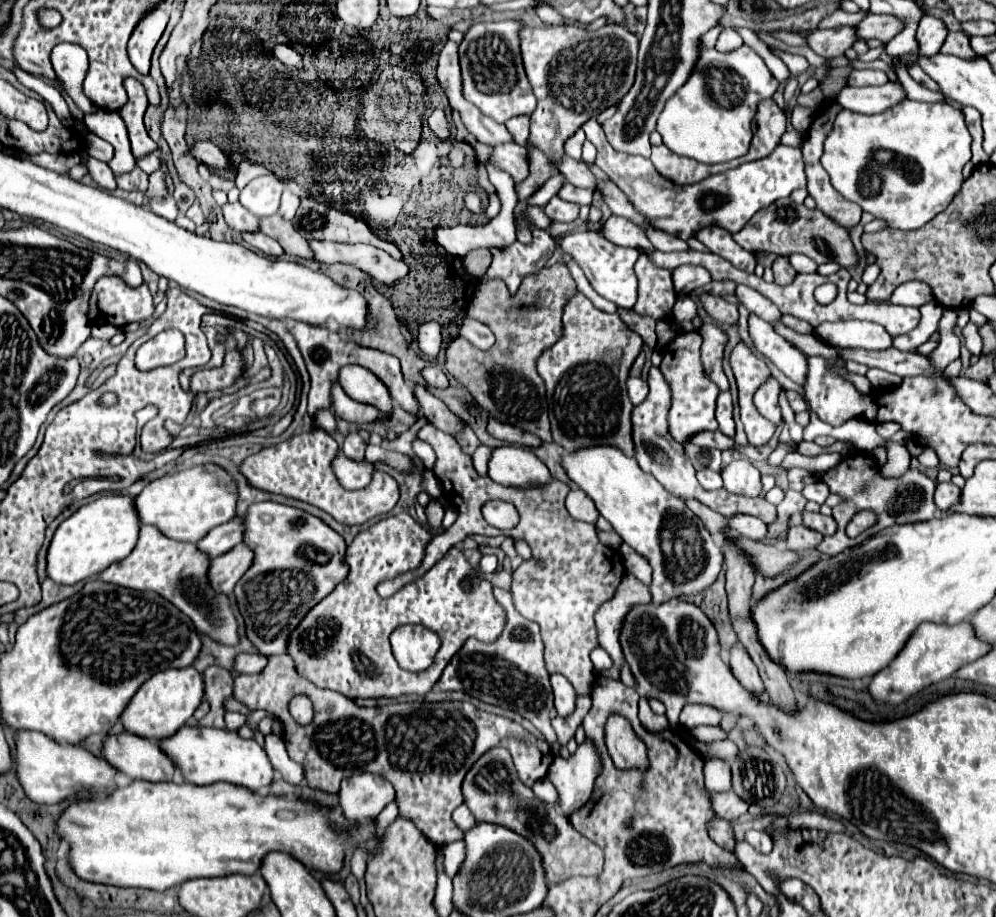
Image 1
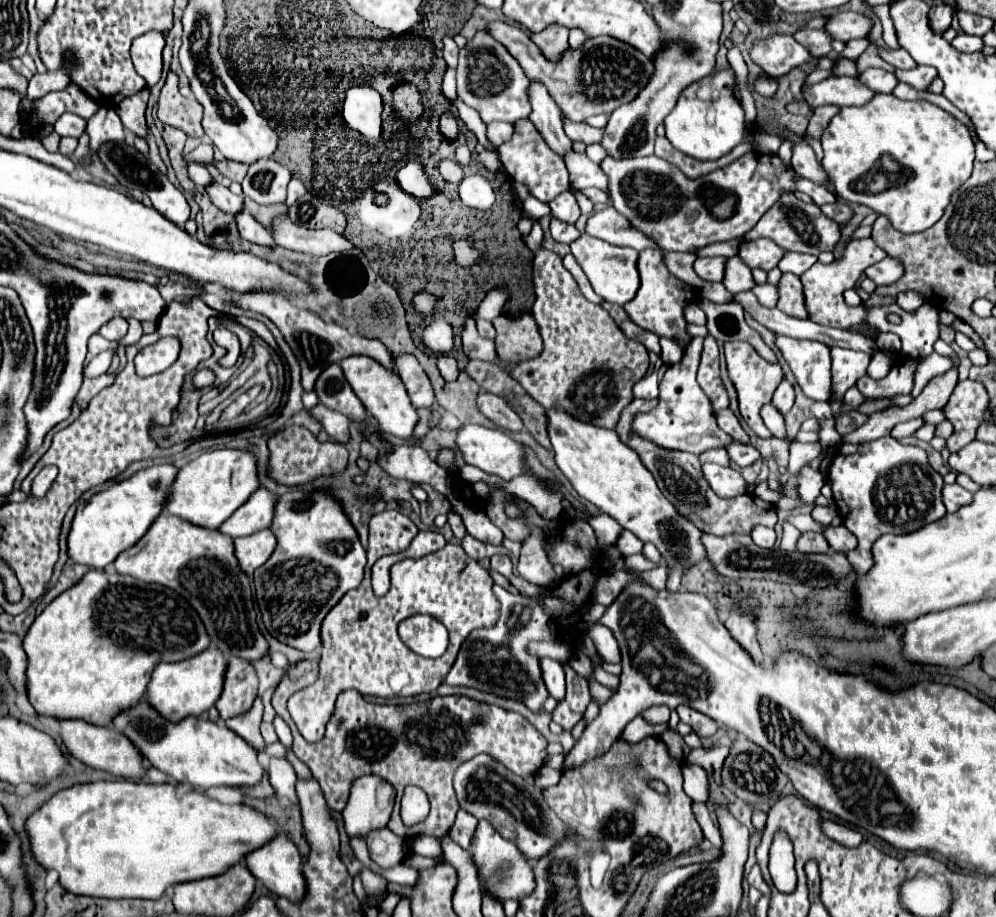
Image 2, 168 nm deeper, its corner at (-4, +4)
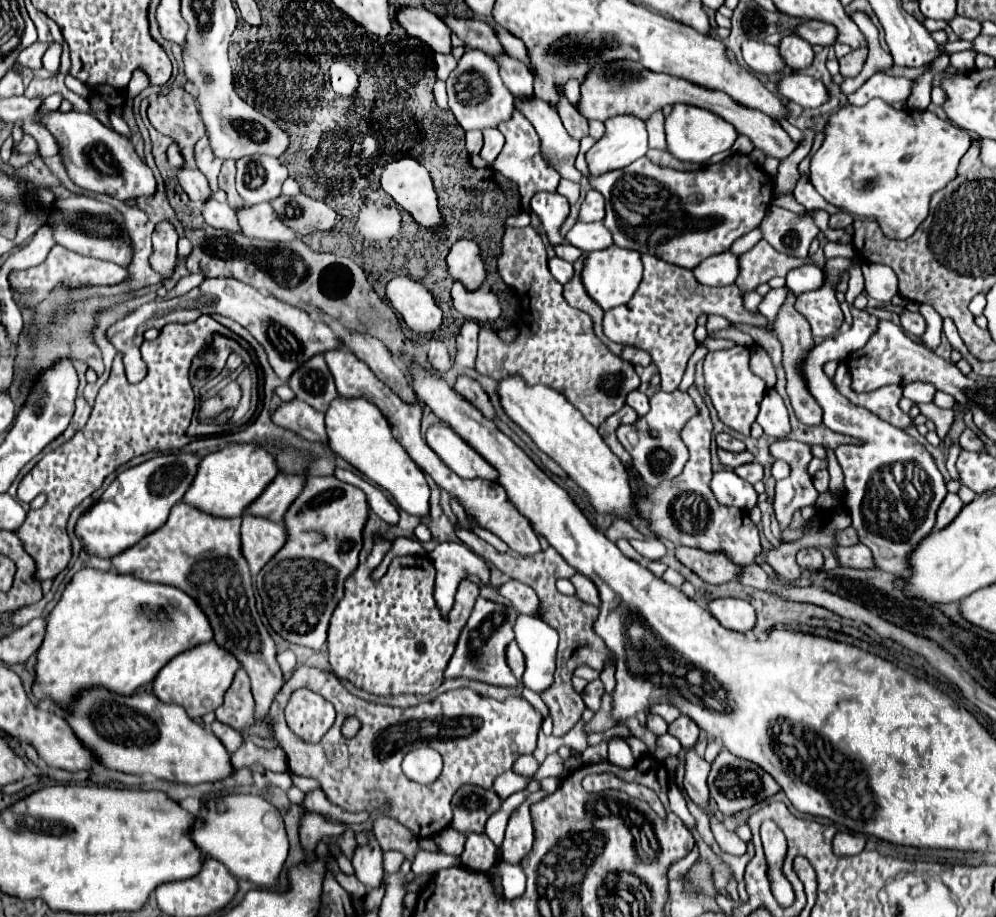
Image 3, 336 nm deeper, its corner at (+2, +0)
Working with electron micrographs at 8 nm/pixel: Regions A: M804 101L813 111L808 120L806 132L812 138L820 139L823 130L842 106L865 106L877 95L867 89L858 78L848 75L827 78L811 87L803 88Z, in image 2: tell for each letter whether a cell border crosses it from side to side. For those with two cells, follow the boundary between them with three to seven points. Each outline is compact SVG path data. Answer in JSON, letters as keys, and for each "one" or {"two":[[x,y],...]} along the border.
{"A":{"two":[[840,106],[827,103],[820,105],[813,111]]}}

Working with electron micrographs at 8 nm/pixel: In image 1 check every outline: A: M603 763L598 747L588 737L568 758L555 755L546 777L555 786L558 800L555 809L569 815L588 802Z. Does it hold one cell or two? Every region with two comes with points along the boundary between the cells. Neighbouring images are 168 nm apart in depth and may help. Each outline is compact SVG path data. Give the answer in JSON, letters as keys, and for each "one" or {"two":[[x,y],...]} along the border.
{"A":"one"}

